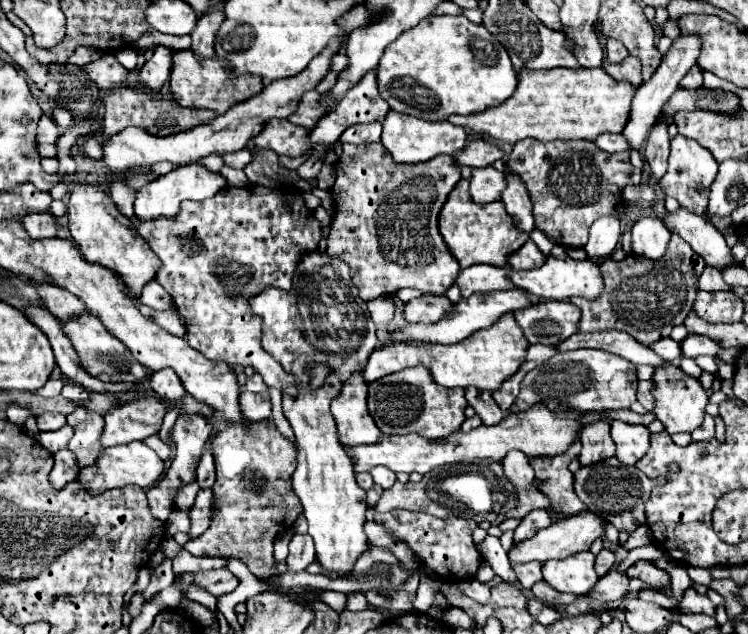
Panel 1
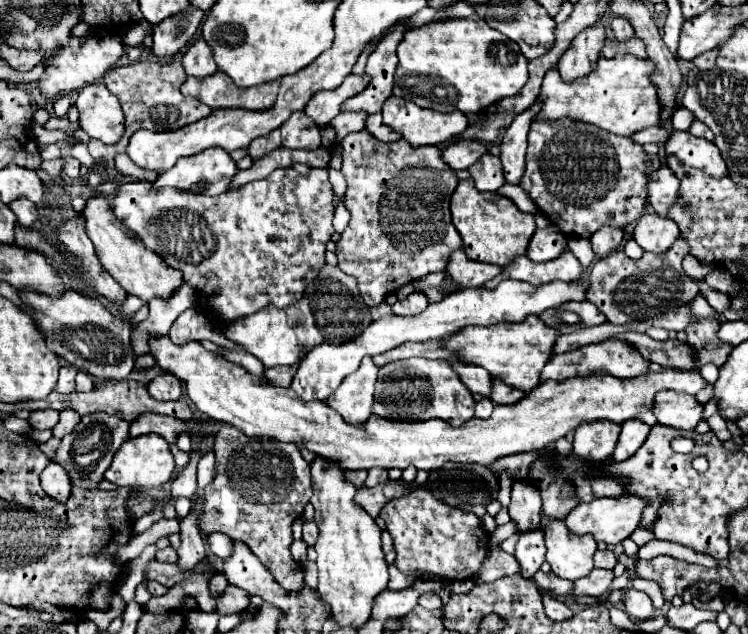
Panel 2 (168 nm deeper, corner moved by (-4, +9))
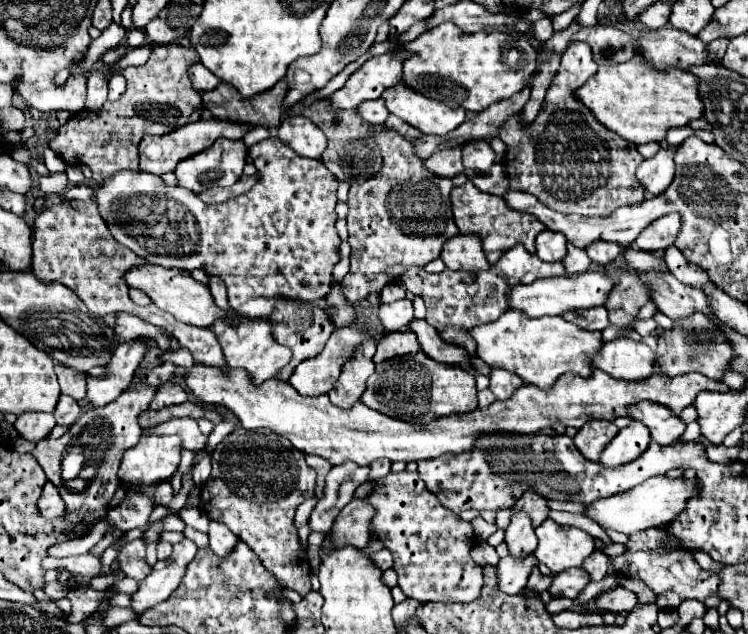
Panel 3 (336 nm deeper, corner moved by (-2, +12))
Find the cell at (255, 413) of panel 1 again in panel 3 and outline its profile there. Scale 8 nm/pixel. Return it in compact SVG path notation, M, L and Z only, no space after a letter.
M278 300L278 308L274 308L274 312L270 314L270 322L272 322L272 330L274 330L274 340L278 340L278 344L288 346L292 350L292 360L282 368L280 380L288 380L288 376L292 374L292 370L302 360L318 356L322 352L326 340L330 338L330 332L334 332L334 326L328 320L324 308L320 304L316 304L316 302Z

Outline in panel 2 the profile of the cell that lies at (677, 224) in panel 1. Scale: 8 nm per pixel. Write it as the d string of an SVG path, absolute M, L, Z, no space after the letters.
M660 167L658 171L652 173L648 183L648 199L658 215L668 217L668 211L680 199L678 191L680 191L680 181L668 167Z

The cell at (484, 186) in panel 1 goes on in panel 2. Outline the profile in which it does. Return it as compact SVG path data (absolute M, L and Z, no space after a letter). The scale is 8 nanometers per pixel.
M484 155L478 163L474 163L470 169L470 175L476 183L478 191L498 191L500 185L504 185L504 175L502 175L502 163L494 155Z

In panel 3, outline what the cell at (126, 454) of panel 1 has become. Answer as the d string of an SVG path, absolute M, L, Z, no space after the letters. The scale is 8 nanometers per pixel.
M142 436L122 458L118 476L130 486L150 486L168 480L180 464L180 436Z

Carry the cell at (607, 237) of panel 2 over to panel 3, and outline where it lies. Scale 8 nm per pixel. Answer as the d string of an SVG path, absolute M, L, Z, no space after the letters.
M596 242L596 244L588 246L586 252L588 252L588 256L590 256L596 264L606 266L606 264L610 264L610 262L614 262L614 260L618 258L620 246L614 244L614 242Z

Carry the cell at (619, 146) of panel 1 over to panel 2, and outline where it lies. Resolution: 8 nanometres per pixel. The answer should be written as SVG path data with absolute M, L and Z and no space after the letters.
M646 127L644 131L636 131L636 135L632 135L630 139L634 143L640 143L640 145L644 145L644 143L664 143L666 135L668 133L660 127Z

